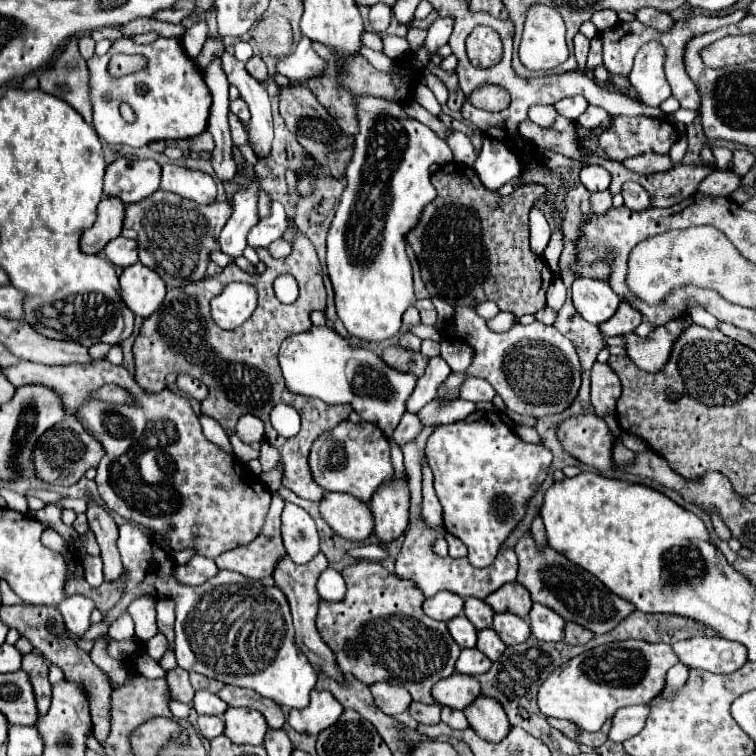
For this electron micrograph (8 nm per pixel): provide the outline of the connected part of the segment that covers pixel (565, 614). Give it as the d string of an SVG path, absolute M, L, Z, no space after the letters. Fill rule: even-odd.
M526 534L524 538L520 538L514 552L520 562L518 582L524 584L524 588L532 594L534 602L540 602L540 604L552 608L564 620L578 622L580 626L592 630L594 634L606 634L606 632L614 630L628 614L634 612L634 606L630 602L616 596L598 578L594 578L580 566L568 562L562 554L554 552L552 548L546 548L544 552L536 552L532 534Z

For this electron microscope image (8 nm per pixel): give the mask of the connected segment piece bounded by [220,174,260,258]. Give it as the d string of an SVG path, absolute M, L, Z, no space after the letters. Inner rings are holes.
M256 174L244 178L236 192L232 194L232 206L234 214L226 222L222 234L220 234L220 248L222 252L230 256L242 256L246 244L248 232L260 222L258 206L256 206L256 194L260 192L260 178Z

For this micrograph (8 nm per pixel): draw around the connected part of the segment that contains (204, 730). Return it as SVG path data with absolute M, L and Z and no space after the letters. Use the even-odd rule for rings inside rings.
M198 716L198 730L204 738L212 740L224 732L224 720L220 716Z

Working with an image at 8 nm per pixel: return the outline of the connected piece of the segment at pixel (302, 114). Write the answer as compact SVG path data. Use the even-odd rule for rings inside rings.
M288 86L282 88L280 98L280 116L286 120L288 130L296 136L296 140L322 164L330 170L334 178L342 178L348 162L352 160L354 150L354 136L348 136L336 126L336 120L320 106L318 98L306 86Z

